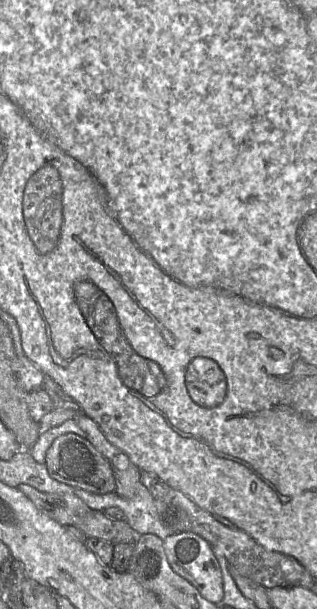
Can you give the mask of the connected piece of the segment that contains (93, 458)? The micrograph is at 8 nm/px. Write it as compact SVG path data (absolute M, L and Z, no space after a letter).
M74 433L59 436L48 449L45 464L53 479L74 488L99 495L113 493L116 490L111 464L86 437Z

